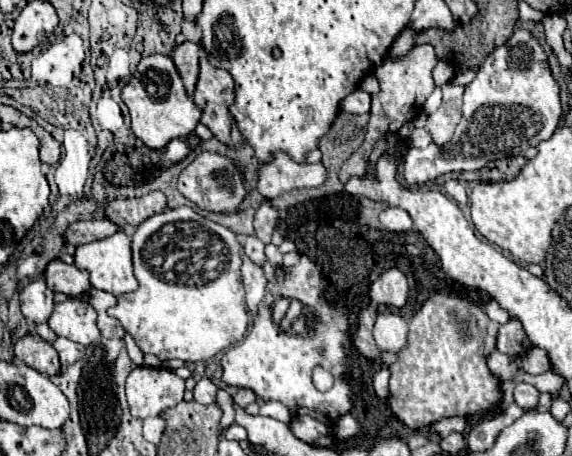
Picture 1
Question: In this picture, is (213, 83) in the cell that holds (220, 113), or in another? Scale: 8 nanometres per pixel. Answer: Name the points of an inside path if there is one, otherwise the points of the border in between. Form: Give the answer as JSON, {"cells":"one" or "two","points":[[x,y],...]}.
{"cells":"one","points":[[218,98]]}

